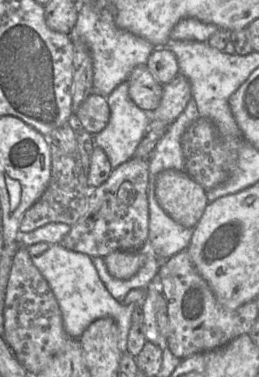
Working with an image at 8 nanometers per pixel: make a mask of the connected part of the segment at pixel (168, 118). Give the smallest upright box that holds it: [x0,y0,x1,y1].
[150,73,192,123]

